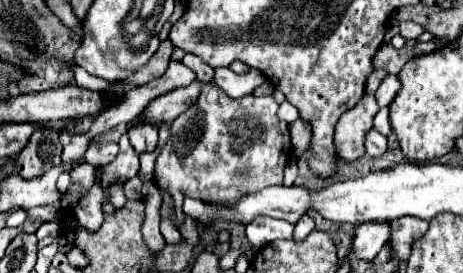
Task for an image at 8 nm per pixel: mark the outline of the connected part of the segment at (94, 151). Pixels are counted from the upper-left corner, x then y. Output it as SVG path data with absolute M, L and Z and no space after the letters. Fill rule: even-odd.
M92 141L80 163L89 163L93 166L103 167L115 159L119 152L117 143L100 144Z

